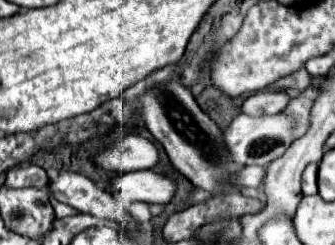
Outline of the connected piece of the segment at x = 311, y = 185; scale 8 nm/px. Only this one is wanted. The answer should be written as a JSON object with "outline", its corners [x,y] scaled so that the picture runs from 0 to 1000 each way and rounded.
{"outline":[[[922,665],[904,698],[904,796],[946,796],[946,665]]]}

